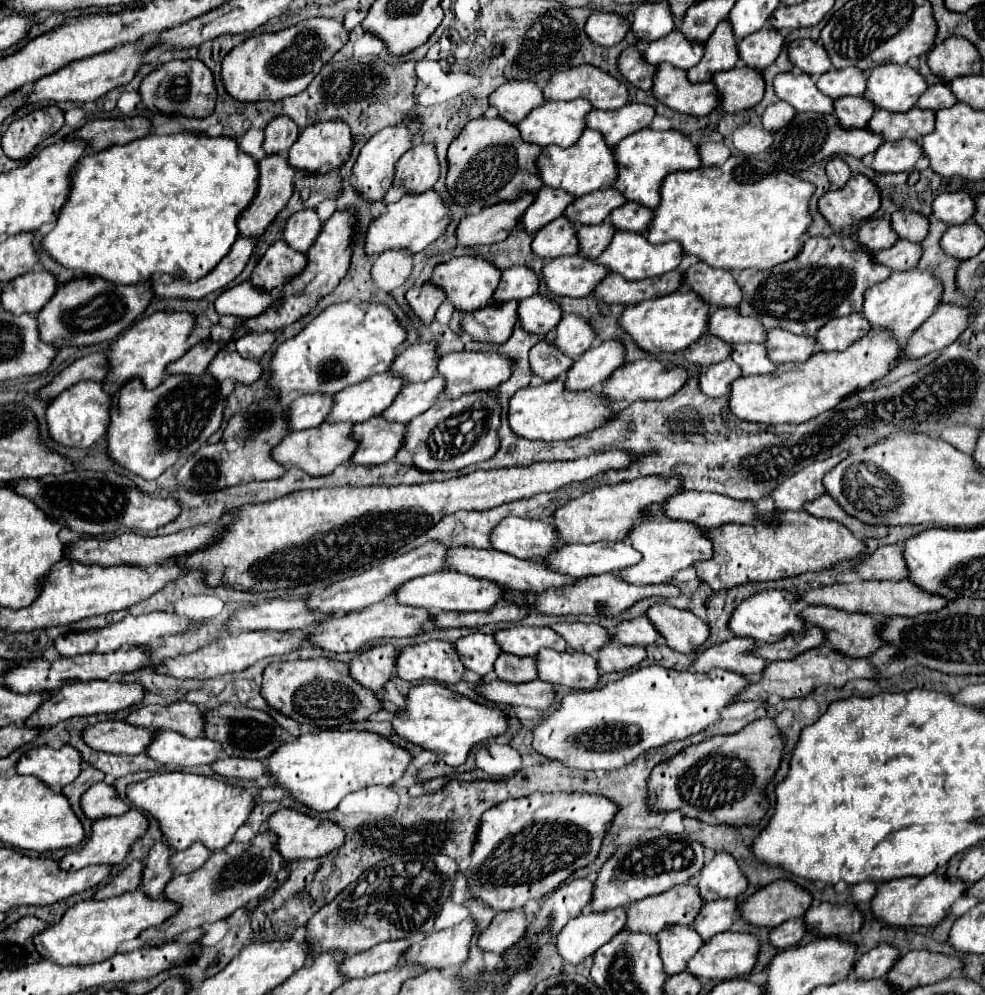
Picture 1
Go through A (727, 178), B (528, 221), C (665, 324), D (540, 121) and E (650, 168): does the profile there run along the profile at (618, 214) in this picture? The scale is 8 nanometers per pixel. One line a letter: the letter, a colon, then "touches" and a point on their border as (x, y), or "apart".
A: touches (649, 223)
B: apart
C: apart
D: apart
E: touches (640, 204)

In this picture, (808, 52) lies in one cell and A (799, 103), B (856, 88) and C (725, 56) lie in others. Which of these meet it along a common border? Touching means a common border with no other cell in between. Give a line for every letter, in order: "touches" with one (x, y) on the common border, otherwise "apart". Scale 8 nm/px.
A: touches (804, 73)
B: touches (824, 72)
C: apart

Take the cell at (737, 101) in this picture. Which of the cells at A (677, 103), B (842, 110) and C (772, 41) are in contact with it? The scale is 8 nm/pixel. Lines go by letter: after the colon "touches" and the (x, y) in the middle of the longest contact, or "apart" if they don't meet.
A: touches (716, 91)
B: apart
C: touches (749, 67)

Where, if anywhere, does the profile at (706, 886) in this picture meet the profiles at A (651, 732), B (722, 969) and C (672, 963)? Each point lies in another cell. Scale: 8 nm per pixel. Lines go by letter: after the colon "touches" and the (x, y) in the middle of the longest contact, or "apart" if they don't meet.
A: apart
B: apart
C: apart

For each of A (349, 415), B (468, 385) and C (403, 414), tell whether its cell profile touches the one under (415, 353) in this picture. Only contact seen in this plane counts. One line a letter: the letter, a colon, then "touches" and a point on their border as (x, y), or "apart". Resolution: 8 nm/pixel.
A: touches (397, 376)
B: touches (436, 365)
C: touches (420, 381)

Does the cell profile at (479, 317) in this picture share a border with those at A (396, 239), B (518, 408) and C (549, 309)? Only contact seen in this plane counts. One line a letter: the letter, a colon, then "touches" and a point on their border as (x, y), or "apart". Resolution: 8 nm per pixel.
A: apart
B: apart
C: touches (516, 312)

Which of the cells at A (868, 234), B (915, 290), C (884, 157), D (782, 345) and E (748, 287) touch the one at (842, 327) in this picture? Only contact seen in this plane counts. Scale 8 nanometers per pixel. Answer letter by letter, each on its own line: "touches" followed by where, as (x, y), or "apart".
A: apart
B: touches (865, 320)
C: apart
D: touches (815, 343)
E: touches (834, 319)

